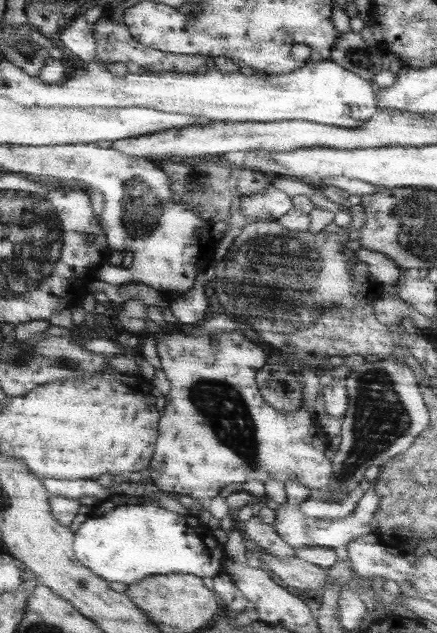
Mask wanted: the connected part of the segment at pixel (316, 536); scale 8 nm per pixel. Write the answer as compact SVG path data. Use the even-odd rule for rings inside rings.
M296 479L287 480L285 483L289 501L282 505L279 510L276 510L277 522L275 522L274 528L295 549L320 546L322 548L340 551L343 546L348 546L353 540L375 532L375 528L371 525L371 520L373 520L373 516L375 516L379 507L380 495L372 486L361 497L351 517L332 520L329 518L310 518L309 516L304 516L299 506L300 503L309 499L311 490L308 486Z

